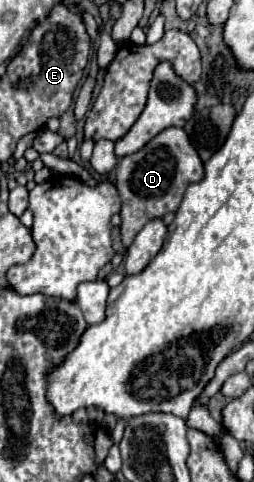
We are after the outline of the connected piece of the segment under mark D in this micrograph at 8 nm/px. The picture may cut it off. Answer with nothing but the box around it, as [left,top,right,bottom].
[117,127,203,247]

